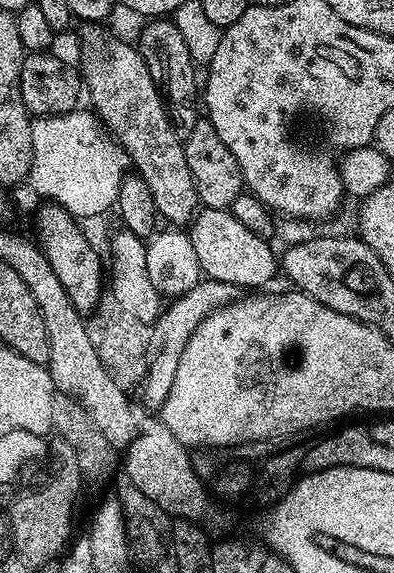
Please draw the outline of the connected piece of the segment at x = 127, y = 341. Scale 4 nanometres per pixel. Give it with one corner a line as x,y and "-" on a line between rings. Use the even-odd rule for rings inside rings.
113,275
110,276
99,305
85,319
85,328
87,329
87,337
91,345
94,345
99,359
103,361
107,373
110,374
115,385
119,385
120,388
127,391
132,387
135,389
144,384
147,373
146,351
153,327
149,323
143,323
137,315
133,315
131,311
127,311
121,305
121,301
117,297
117,281
119,279

